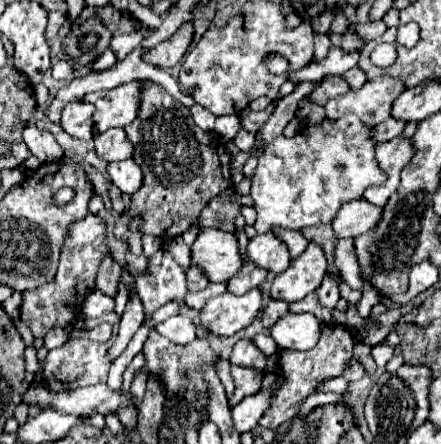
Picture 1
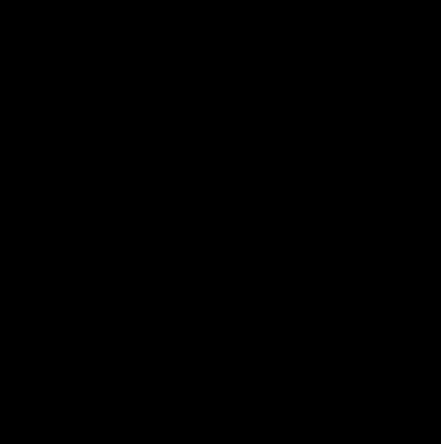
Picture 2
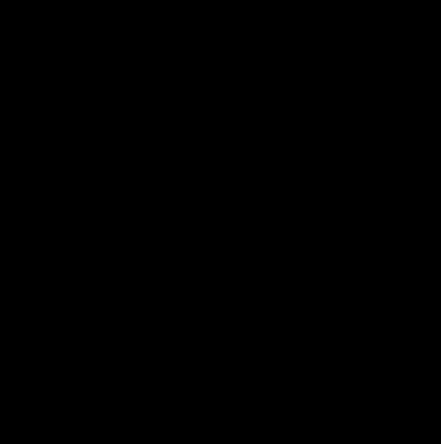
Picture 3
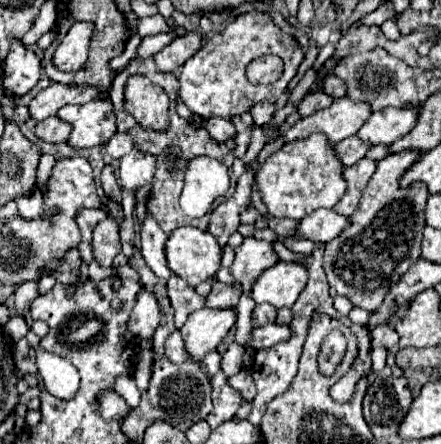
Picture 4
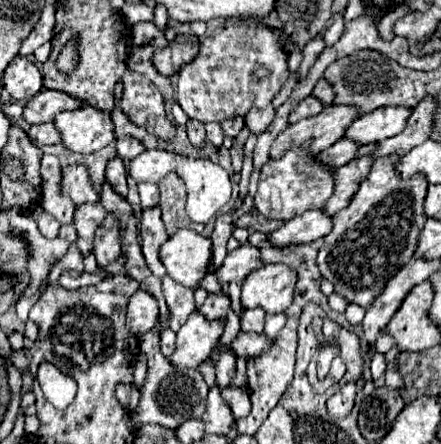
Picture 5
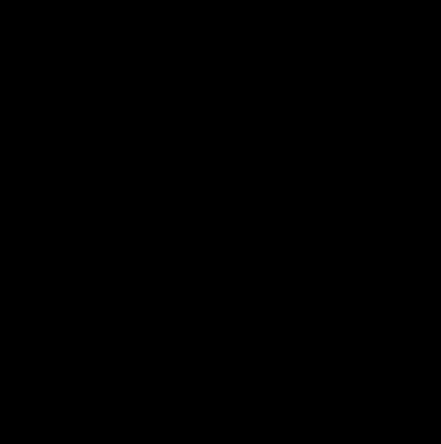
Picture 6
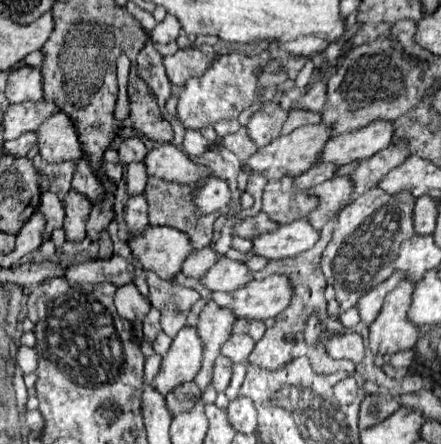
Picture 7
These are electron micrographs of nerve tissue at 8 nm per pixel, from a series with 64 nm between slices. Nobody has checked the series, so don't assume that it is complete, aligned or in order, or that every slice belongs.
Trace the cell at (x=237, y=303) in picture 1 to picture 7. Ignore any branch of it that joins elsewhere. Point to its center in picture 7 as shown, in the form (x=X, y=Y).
(x=180, y=366)

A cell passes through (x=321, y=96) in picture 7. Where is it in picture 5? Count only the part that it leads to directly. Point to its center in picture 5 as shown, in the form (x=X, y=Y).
(x=324, y=92)

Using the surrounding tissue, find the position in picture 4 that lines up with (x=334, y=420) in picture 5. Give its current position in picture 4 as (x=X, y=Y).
(x=338, y=408)

